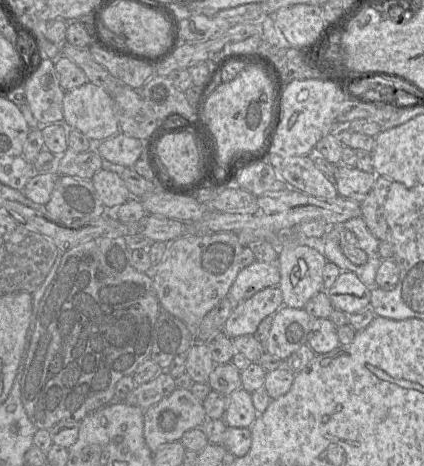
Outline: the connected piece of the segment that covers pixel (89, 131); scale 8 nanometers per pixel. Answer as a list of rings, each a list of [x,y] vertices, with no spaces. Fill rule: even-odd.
[[[91,83],[65,91],[65,123],[82,132],[93,143],[100,143],[120,132],[112,96]]]

